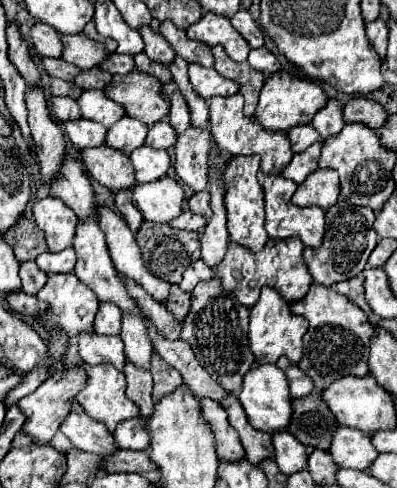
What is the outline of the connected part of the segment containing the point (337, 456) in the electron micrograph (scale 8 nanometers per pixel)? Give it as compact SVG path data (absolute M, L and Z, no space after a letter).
M338 425L328 453L332 455L336 465L360 471L364 471L378 455L378 451L370 443L368 433L344 425Z

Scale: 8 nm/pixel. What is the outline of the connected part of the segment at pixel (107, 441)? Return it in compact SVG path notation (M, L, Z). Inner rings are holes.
M72 401L70 413L60 425L60 431L72 441L76 449L82 449L82 451L108 455L108 451L116 449L112 433L108 433L104 423L88 417L78 401Z

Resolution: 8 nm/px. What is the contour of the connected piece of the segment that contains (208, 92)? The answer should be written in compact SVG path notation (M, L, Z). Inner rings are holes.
M196 63L188 65L188 77L190 77L194 91L206 101L214 95L228 97L228 95L234 95L238 91L238 83L228 81L216 69L206 69L206 67L200 67Z

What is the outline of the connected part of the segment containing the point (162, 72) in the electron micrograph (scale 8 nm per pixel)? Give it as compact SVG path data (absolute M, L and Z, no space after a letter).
M150 63L150 71L148 71L150 75L154 75L160 83L170 83L172 81L172 75L170 75L170 71L168 71L168 67L164 67L164 65L160 65L160 63Z

